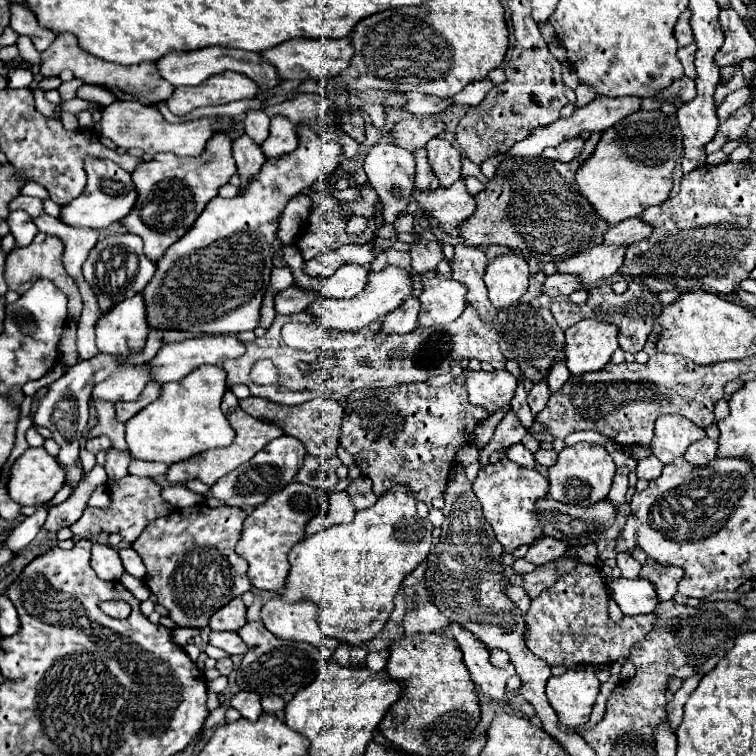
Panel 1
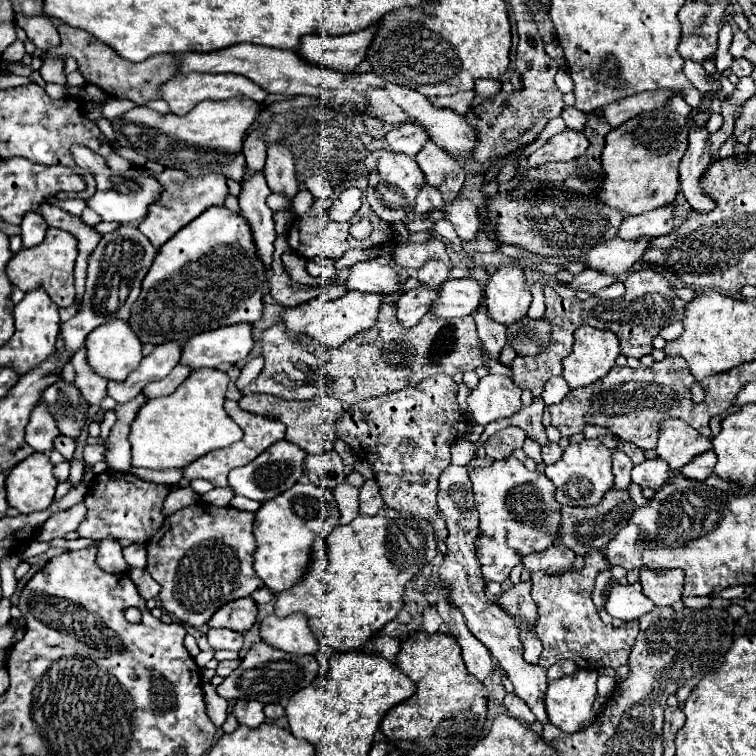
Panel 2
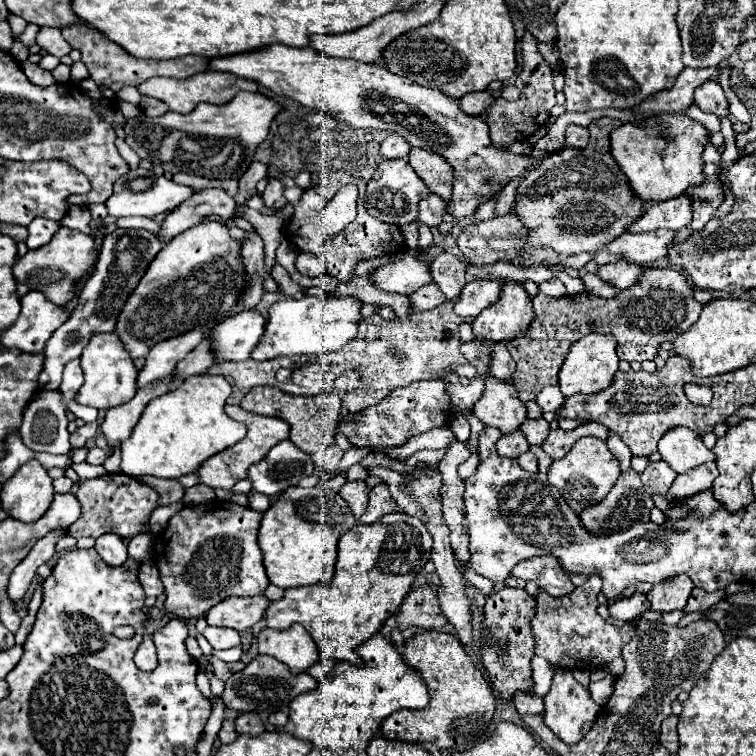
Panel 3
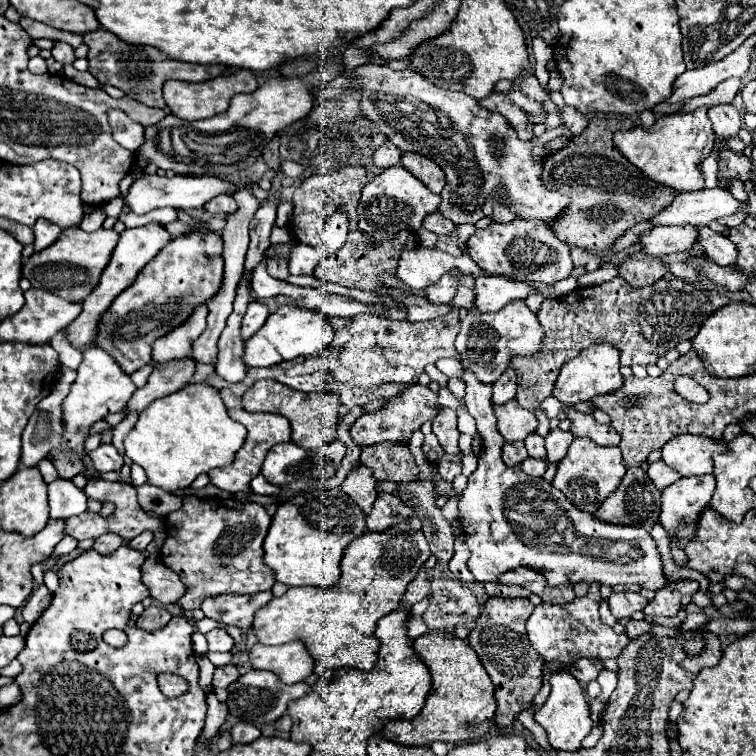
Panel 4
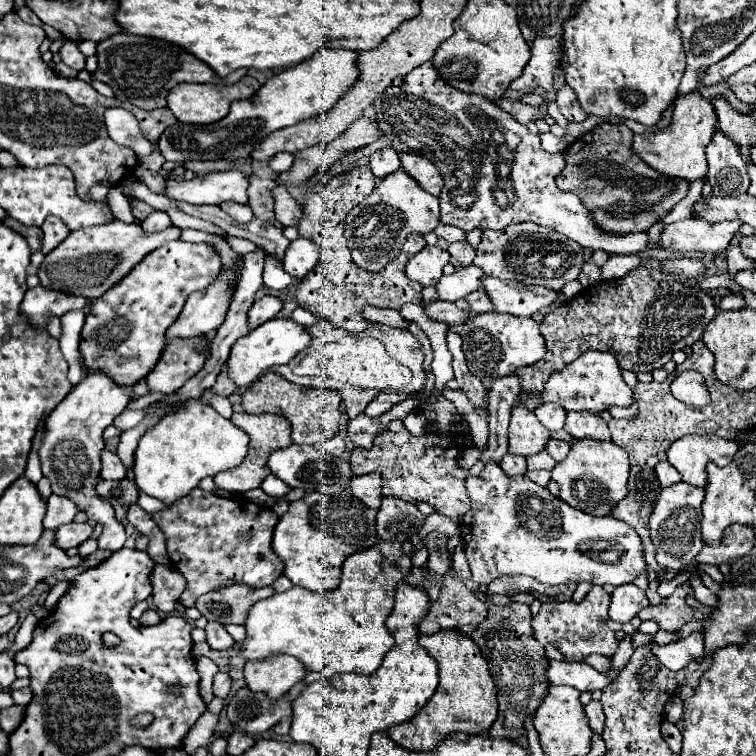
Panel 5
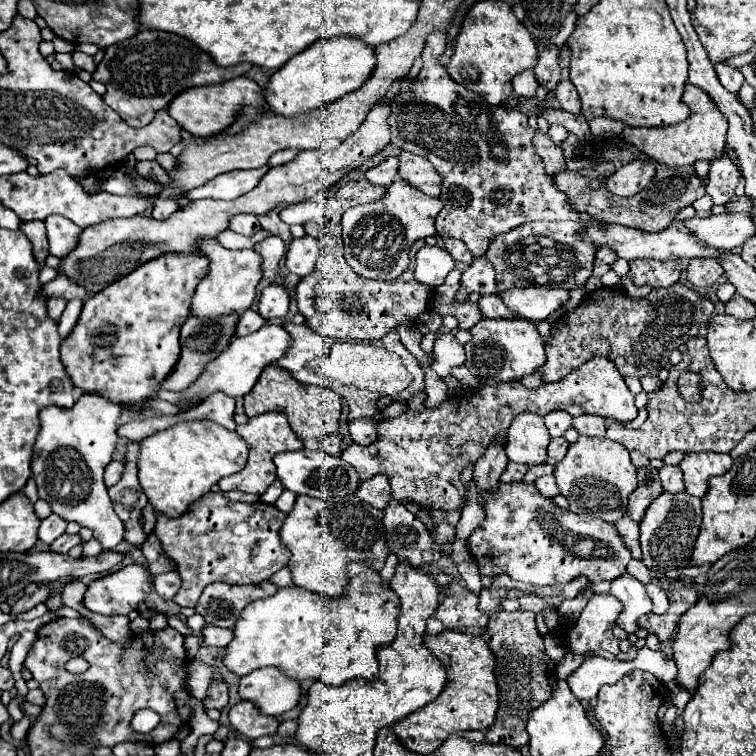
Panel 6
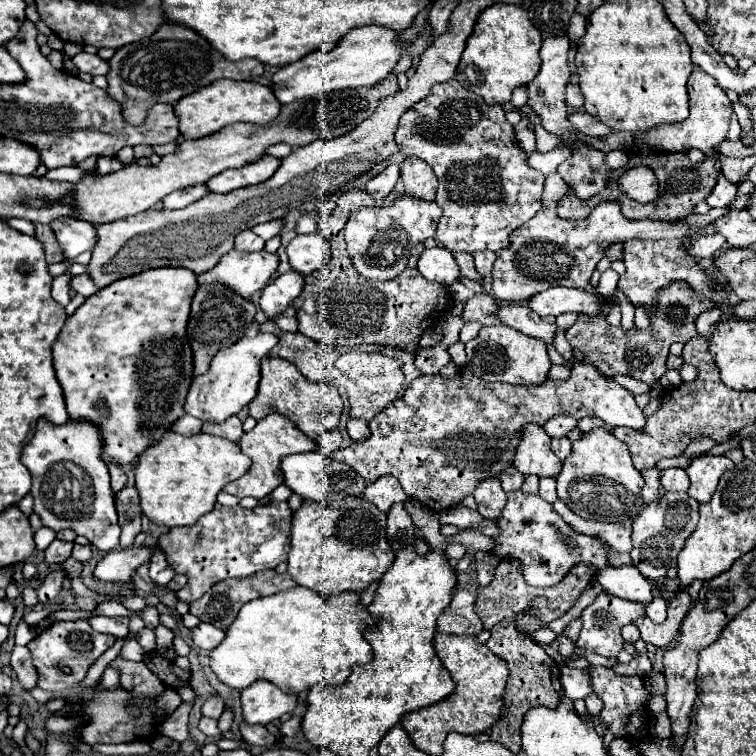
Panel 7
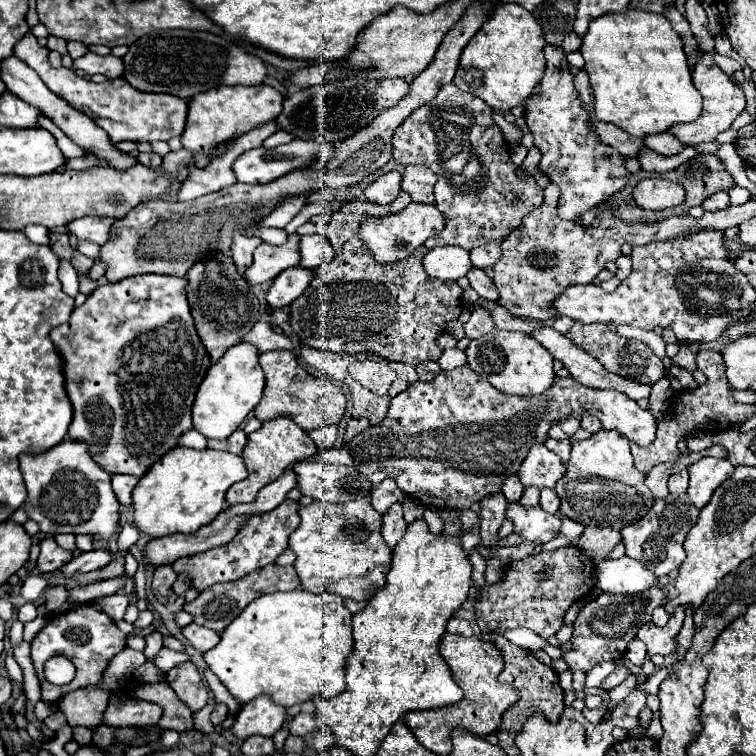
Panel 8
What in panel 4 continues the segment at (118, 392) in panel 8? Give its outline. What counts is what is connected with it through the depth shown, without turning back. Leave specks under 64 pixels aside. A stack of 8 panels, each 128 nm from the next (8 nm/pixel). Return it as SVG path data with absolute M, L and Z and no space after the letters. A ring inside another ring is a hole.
M190 232L168 242L156 260L148 262L132 288L124 290L100 320L96 346L114 356L124 372L132 374L150 362L150 346L156 338L172 332L188 320L196 306L208 304L216 296L224 278L222 236L212 232Z

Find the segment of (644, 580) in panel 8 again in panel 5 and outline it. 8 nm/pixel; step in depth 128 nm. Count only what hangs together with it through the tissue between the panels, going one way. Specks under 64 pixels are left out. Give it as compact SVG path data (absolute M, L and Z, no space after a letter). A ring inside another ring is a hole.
M624 584L612 592L612 604L610 604L608 616L624 624L624 622L630 622L642 608L649 605L650 602L642 590L638 590L634 584Z

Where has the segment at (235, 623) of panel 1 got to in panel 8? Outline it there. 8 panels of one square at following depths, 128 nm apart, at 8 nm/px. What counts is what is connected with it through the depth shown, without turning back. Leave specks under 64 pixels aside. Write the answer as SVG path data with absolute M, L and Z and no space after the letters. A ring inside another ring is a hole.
M268 564L236 582L224 582L224 584L214 584L210 586L208 590L200 592L196 600L184 604L184 610L190 612L194 616L194 622L204 626L204 628L210 628L210 630L216 630L216 632L222 632L252 600L256 600L258 596L262 594L268 594L268 592L288 592L288 590L296 590L300 584L296 572L294 572L294 566L278 566L278 564Z

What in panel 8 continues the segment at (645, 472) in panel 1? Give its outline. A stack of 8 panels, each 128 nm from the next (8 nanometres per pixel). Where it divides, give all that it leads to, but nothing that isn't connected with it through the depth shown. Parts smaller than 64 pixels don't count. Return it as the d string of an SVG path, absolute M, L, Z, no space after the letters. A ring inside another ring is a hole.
M680 472L680 474L672 474L668 480L668 490L670 494L684 494L688 488L688 474Z

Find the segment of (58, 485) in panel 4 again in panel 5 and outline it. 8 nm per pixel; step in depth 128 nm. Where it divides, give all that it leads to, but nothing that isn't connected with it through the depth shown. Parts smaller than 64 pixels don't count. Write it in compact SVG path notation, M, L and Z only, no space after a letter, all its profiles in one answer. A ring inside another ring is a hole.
M50 494L50 498L48 498L48 512L46 512L46 518L44 518L44 526L56 530L56 528L72 522L76 514L78 514L78 504L74 500L70 500L68 496Z

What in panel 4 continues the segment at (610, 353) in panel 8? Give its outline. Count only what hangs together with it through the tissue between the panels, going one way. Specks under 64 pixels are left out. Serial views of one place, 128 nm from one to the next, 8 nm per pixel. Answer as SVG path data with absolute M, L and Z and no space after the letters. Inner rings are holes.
M612 278L600 286L578 288L562 298L546 298L536 312L544 328L544 344L536 356L516 356L512 368L518 376L516 400L528 410L536 410L540 402L554 390L560 368L584 348L608 342L620 350L622 366L648 366L656 364L680 340L690 340L700 324L712 314L706 294L690 282L680 278L660 278L658 282L642 288L628 286L622 278ZM528 364L532 368L528 368Z

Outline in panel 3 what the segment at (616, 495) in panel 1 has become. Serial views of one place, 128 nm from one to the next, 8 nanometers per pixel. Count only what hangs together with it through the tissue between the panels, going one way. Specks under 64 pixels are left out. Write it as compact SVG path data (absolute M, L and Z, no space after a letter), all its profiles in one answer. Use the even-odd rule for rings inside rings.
M610 432L610 438L606 440L606 444L608 444L610 452L618 458L618 462L620 462L620 470L622 470L622 472L628 472L628 470L630 470L630 458L632 458L628 446L626 446L614 432Z

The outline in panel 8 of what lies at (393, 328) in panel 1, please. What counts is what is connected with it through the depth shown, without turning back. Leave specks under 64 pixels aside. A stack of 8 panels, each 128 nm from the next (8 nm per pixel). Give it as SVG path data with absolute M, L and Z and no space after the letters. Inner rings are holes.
M486 244L470 250L470 260L478 268L492 268L500 258L500 246L498 244Z

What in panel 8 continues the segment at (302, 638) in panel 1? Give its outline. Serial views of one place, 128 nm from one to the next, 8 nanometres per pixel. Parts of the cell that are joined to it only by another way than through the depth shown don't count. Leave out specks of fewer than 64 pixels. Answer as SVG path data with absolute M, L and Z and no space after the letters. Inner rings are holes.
M256 696L256 700L242 706L240 714L236 716L232 724L232 732L236 736L248 738L252 734L260 736L272 736L286 720L286 708L280 708L278 704L272 704L268 696Z

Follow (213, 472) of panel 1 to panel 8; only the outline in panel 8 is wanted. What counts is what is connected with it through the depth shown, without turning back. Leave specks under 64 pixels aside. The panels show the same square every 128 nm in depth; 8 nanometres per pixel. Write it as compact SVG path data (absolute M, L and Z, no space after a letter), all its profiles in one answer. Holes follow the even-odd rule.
M288 416L264 422L260 430L248 434L248 442L246 442L244 452L242 452L242 458L244 458L246 468L248 468L248 478L244 478L242 482L236 482L236 484L232 484L232 488L228 488L228 492L226 492L228 506L254 502L260 488L278 480L286 472L286 468L290 464L294 464L296 460L312 458L316 452L318 452L318 448L314 444L314 440L298 424L294 424Z

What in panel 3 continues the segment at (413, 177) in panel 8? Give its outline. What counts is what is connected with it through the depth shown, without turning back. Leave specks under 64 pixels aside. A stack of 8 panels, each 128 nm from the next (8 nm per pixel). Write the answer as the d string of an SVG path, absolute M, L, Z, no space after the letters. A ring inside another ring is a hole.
M420 148L410 150L408 164L424 180L424 184L432 192L436 192L440 198L444 198L448 204L448 200L452 196L452 180L454 180L452 166L448 166L448 162L442 156L436 156L436 154L432 154L428 150L420 150Z

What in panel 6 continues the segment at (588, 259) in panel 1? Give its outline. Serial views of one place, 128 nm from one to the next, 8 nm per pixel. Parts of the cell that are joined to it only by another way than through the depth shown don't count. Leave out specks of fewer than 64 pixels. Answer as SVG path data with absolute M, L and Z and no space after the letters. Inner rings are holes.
M718 214L718 216L706 216L706 218L688 218L684 220L688 224L688 230L696 240L720 250L730 252L744 244L746 238L754 234L754 224L750 216L744 214Z

